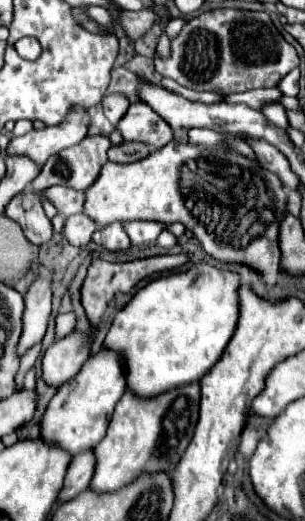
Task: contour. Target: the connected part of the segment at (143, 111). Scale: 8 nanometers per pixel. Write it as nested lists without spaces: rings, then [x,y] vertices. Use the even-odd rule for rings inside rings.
[[[144,102],[130,104],[126,116],[118,124],[118,130],[124,140],[138,140],[154,148],[162,148],[174,138],[172,128]]]

